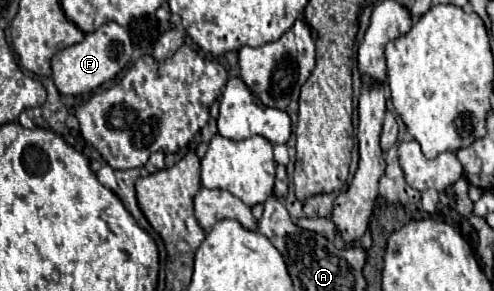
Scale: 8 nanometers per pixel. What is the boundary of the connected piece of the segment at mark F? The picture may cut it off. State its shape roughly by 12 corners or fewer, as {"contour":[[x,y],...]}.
{"contour":[[104,23],[54,55],[62,95],[84,95],[120,75],[132,41]]}

